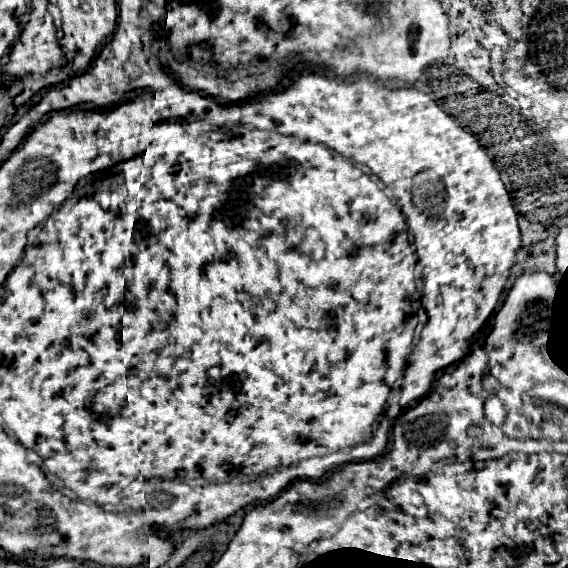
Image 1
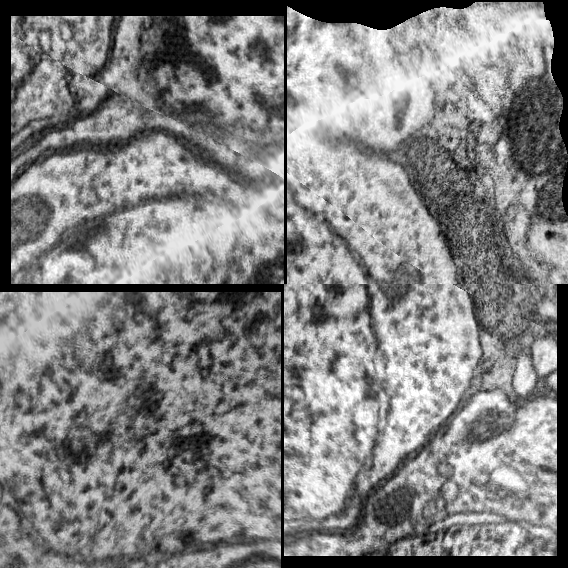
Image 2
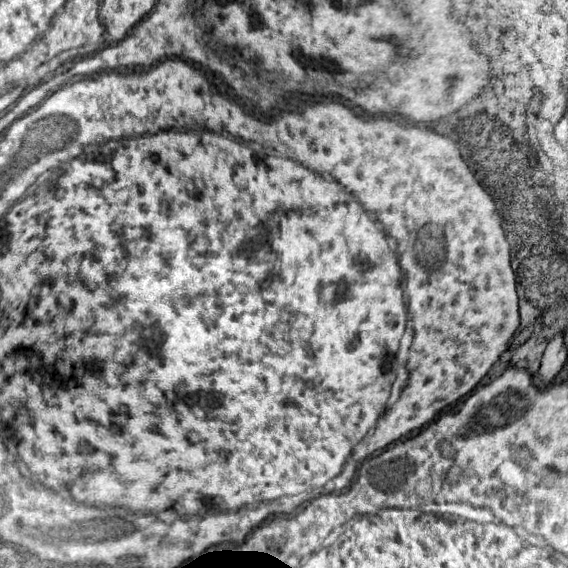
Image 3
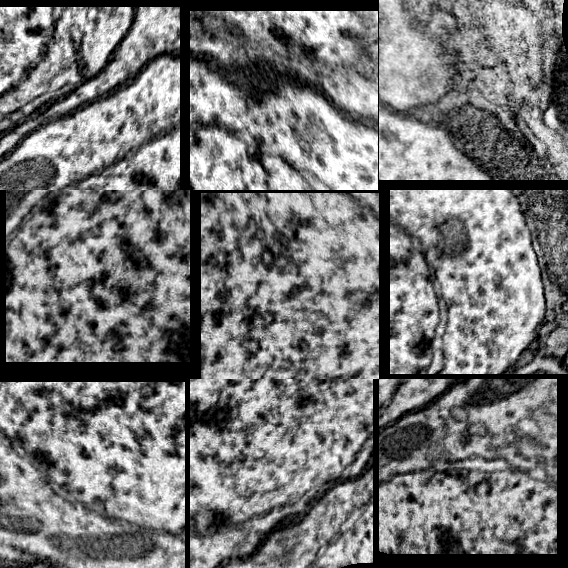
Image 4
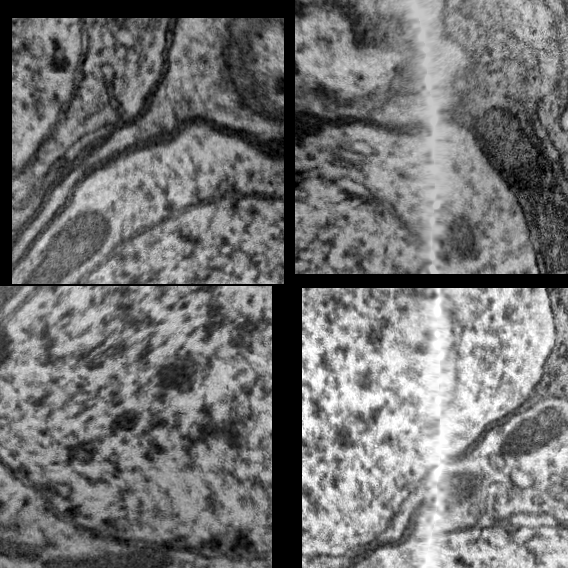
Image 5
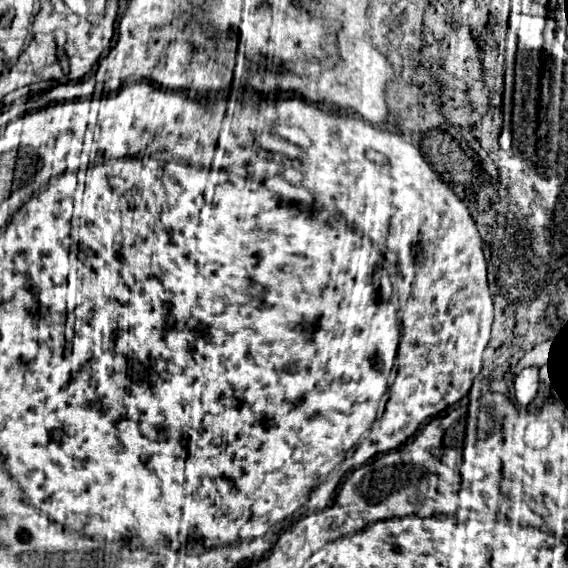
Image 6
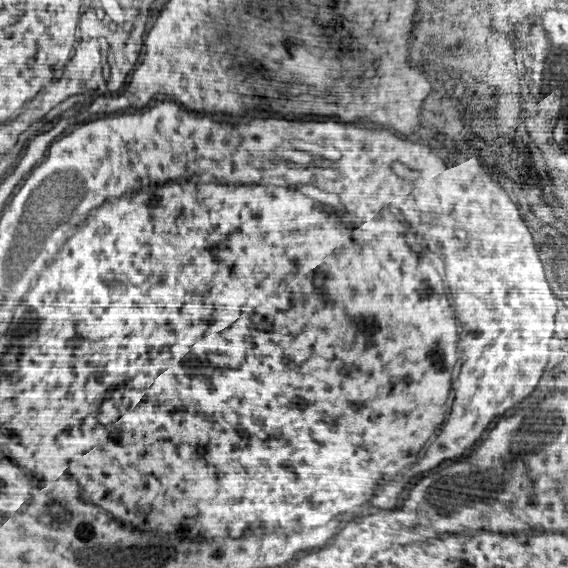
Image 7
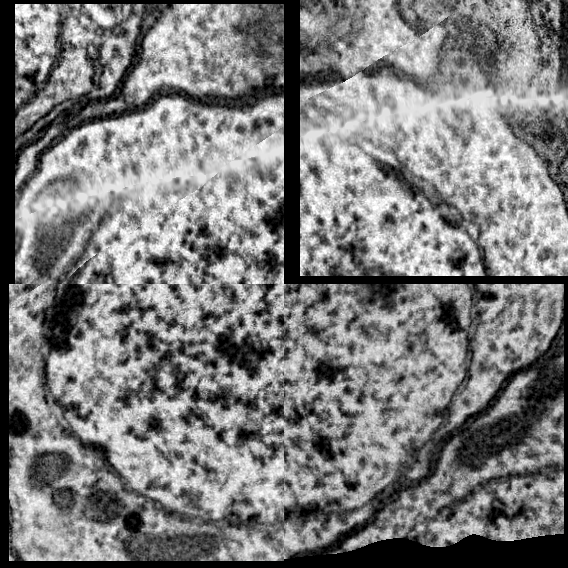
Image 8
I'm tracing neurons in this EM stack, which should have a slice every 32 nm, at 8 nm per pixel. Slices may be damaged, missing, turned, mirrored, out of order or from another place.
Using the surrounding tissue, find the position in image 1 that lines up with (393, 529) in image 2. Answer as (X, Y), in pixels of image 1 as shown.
(428, 453)

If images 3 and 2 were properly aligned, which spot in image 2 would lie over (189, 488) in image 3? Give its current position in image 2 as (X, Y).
(169, 528)

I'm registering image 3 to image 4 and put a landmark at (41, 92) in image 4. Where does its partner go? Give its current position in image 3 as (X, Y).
(65, 47)

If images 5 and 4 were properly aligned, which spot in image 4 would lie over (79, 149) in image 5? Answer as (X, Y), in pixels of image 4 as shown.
(37, 103)

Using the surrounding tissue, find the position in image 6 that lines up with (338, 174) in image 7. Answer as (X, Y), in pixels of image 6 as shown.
(307, 164)

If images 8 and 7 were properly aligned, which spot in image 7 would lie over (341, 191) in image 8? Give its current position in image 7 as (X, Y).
(280, 233)

